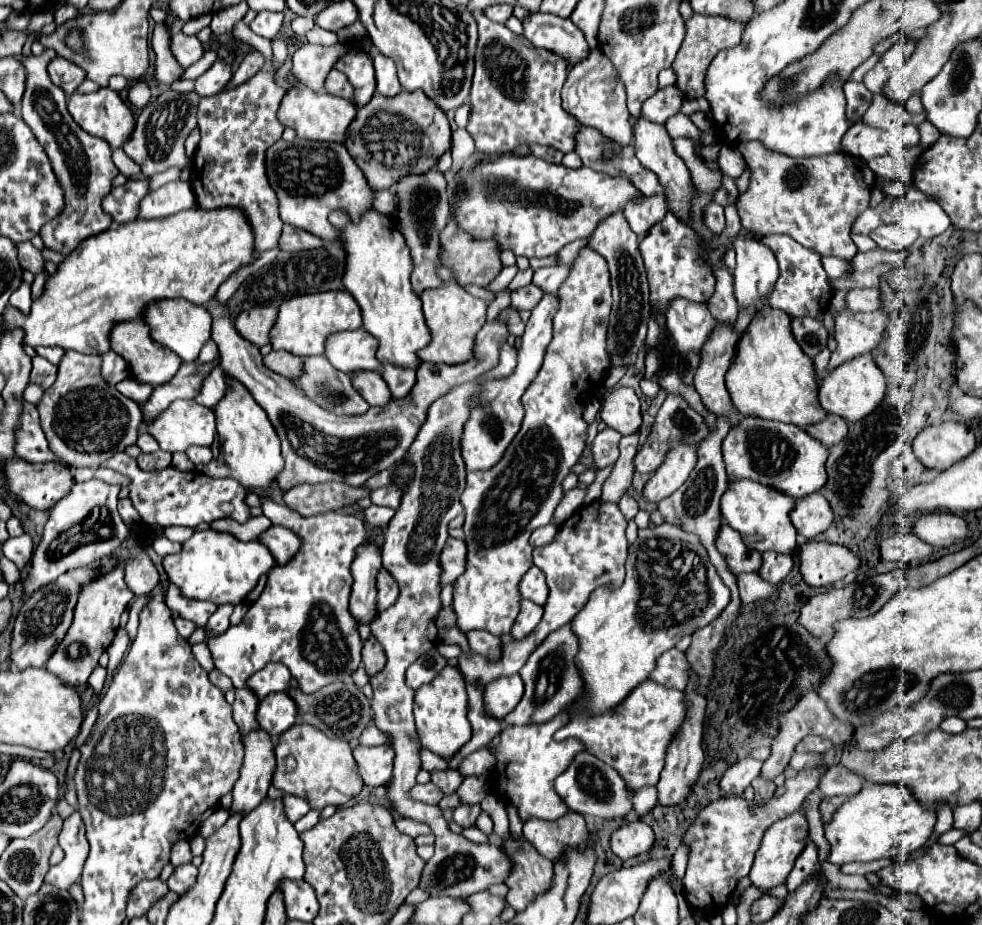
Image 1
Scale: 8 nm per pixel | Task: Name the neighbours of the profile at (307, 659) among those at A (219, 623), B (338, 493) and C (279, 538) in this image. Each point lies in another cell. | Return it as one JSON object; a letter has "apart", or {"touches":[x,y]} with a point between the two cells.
{"A":{"touches":[219,634]},"B":{"touches":[313,514]},"C":{"touches":[292,532]}}

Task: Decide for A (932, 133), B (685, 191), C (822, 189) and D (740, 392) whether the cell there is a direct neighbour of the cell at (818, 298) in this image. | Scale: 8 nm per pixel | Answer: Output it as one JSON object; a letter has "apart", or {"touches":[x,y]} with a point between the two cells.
{"A":"apart","B":"apart","C":{"touches":[794,240]},"D":{"touches":[781,310]}}

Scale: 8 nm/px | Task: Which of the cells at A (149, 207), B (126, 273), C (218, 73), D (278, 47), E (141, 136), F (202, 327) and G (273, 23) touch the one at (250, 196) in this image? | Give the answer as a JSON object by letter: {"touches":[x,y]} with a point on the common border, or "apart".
{"A":{"touches":[193,193]},"B":{"touches":[241,211]},"C":{"touches":[213,94]},"D":{"touches":[272,50]},"E":{"touches":[195,111]},"F":"apart","G":{"touches":[258,34]}}

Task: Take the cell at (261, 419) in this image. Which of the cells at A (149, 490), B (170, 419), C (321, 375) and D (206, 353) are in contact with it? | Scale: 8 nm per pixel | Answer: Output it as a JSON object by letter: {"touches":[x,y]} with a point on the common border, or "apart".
{"A":{"touches":[224,477]},"B":{"touches":[214,420]},"C":"apart","D":"apart"}

